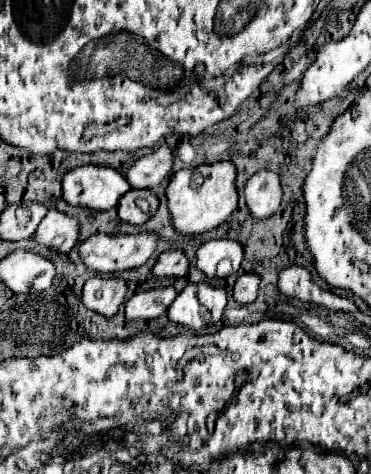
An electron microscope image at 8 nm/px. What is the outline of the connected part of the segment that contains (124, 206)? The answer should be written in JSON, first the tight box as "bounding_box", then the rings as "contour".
{"bounding_box":[118,189,152,225],"contour":[[[132,189],[128,191],[120,201],[118,201],[118,219],[122,223],[130,223],[130,225],[142,225],[150,219],[150,211],[148,211],[148,203],[152,203],[152,195],[146,191],[138,191]]]}

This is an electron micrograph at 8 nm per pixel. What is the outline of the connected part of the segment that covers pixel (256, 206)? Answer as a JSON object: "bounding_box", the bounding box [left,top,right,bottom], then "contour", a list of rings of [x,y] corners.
{"bounding_box":[244,171,282,219],"contour":[[[272,171],[254,173],[244,185],[244,197],[252,219],[272,217],[282,201],[280,177]]]}

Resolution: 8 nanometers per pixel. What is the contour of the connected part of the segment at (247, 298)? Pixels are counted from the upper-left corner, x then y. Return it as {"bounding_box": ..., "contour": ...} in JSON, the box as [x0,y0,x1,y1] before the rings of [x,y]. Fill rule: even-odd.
{"bounding_box":[232,273,260,305],"contour":[[[252,273],[238,277],[236,283],[234,283],[234,289],[232,289],[234,301],[238,305],[250,305],[250,303],[254,303],[254,299],[258,295],[258,283],[260,283],[258,275],[252,275]]]}

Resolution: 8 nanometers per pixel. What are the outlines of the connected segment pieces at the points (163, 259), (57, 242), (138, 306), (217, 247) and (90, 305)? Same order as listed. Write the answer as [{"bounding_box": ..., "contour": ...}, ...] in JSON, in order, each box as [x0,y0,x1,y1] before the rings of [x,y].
[{"bounding_box":[152,251,188,279],"contour":[[[164,251],[156,265],[152,267],[152,277],[154,279],[164,279],[164,277],[186,277],[188,273],[188,257],[182,251]]]},{"bounding_box":[34,211,78,253],"contour":[[[48,211],[38,231],[34,233],[34,241],[42,247],[48,247],[58,253],[68,253],[78,239],[78,221],[74,217],[66,217],[60,211]]]},{"bounding_box":[126,287,176,323],"contour":[[[160,287],[160,289],[150,289],[144,293],[136,293],[128,303],[126,303],[126,321],[144,321],[150,323],[152,319],[160,317],[166,313],[168,305],[174,301],[176,291],[172,287]]]},{"bounding_box":[194,239,242,279],"contour":[[[230,239],[206,241],[196,251],[194,267],[206,275],[206,279],[226,279],[238,271],[242,263],[242,245]]]},{"bounding_box":[82,277,126,317],"contour":[[[92,277],[82,289],[82,305],[102,317],[116,315],[126,295],[126,283],[112,277]]]}]

